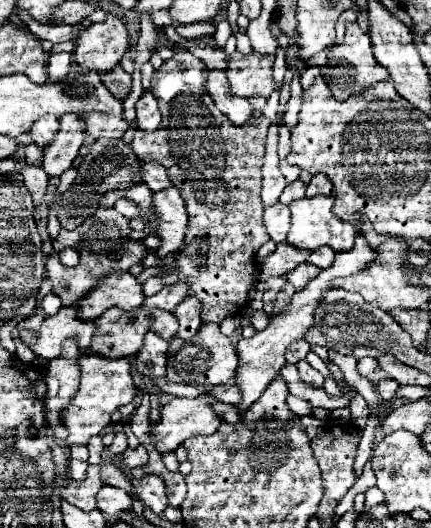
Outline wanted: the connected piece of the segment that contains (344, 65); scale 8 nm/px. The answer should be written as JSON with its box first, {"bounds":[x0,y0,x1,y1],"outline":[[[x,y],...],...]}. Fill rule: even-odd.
{"bounds":[322,23,386,101],"outline":[[[346,23],[346,35],[344,41],[336,47],[330,47],[328,51],[328,61],[322,67],[322,77],[326,79],[334,99],[338,101],[346,101],[348,97],[364,91],[366,87],[378,83],[378,81],[386,81],[386,69],[378,67],[374,55],[372,55],[372,47],[370,47],[370,37],[358,27],[358,23]],[[330,61],[338,61],[338,65],[330,67]]]}

